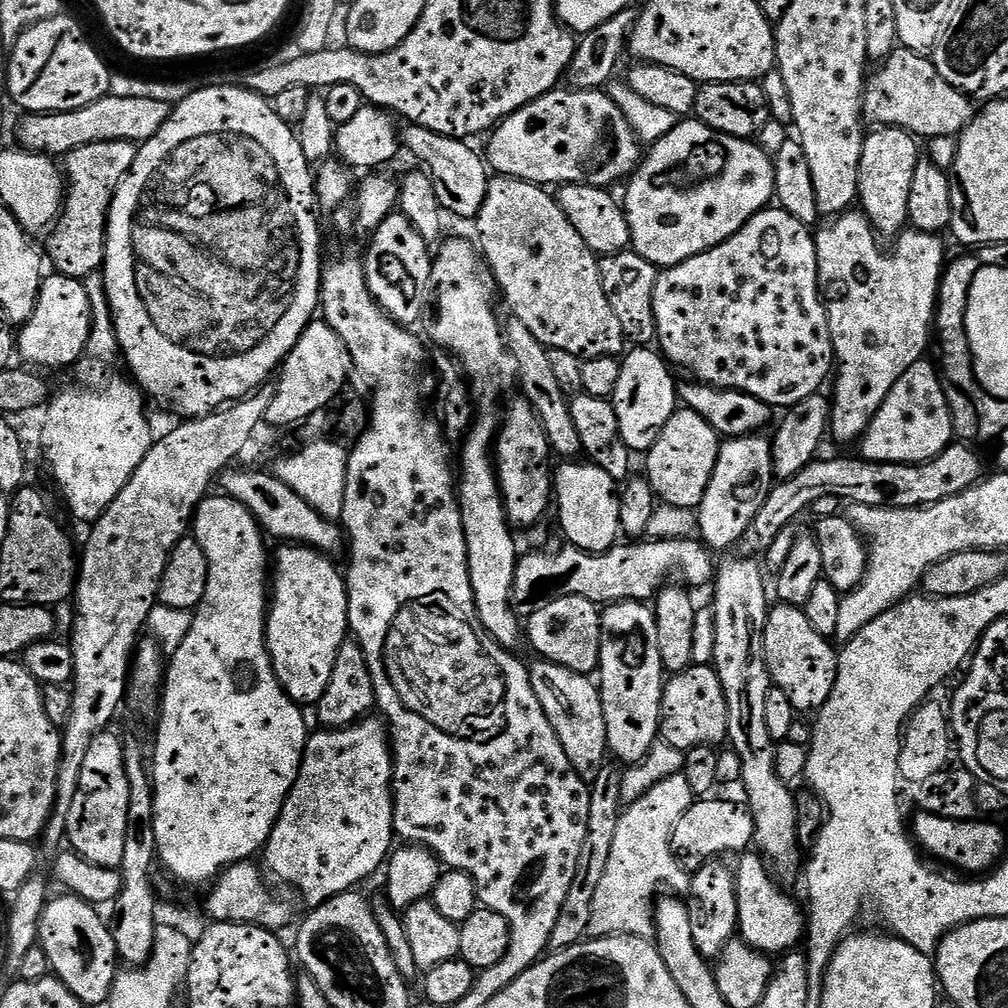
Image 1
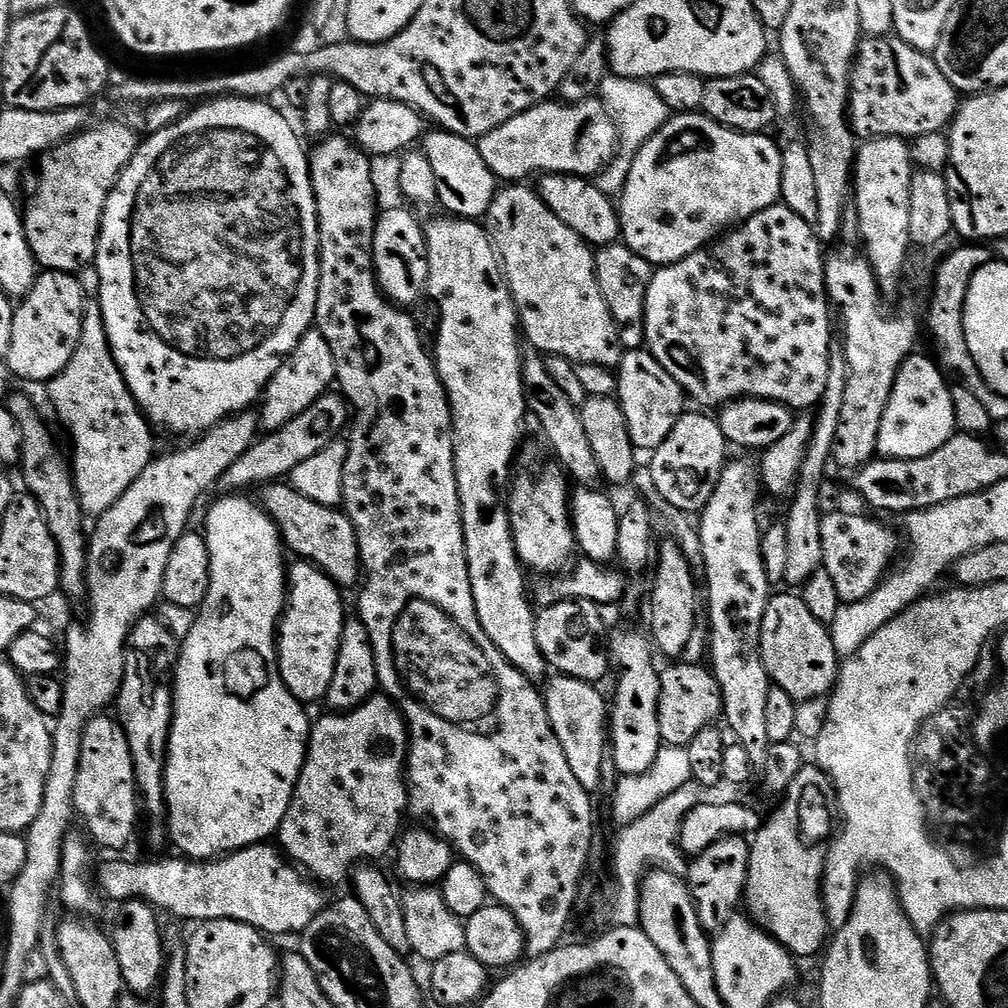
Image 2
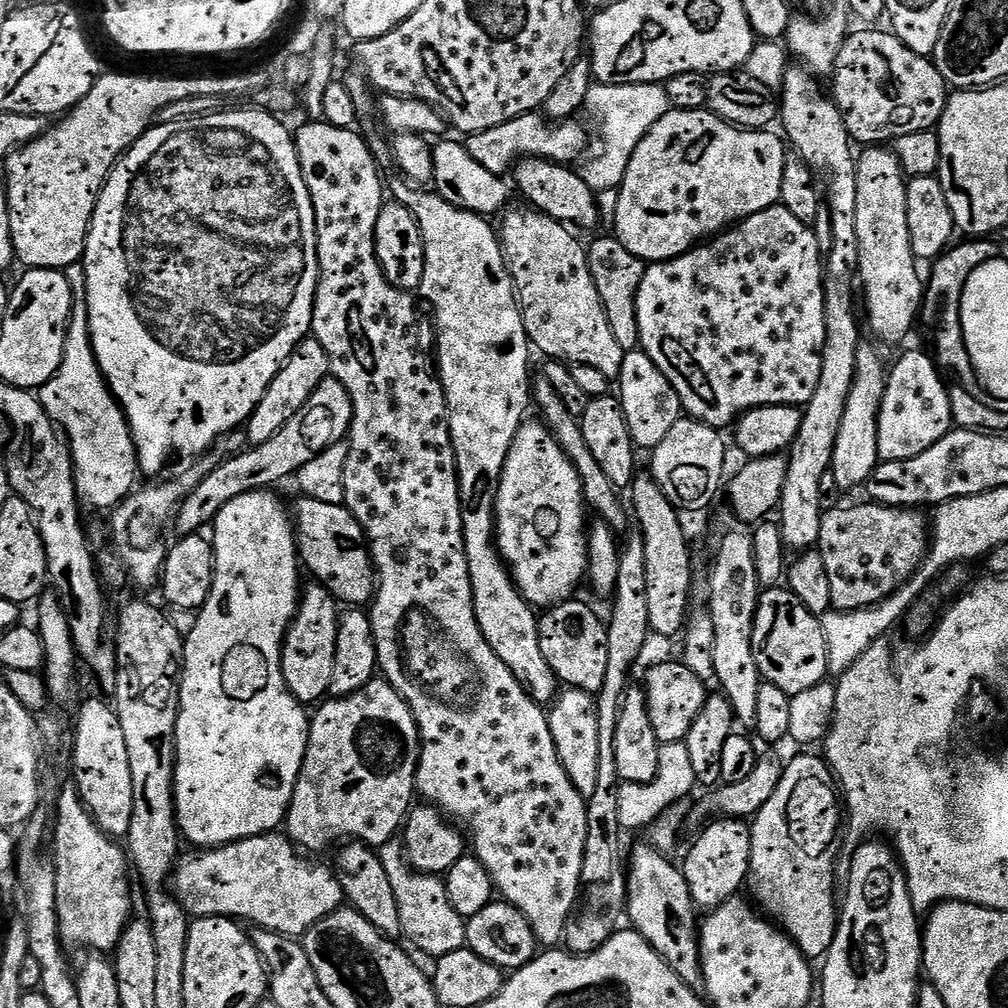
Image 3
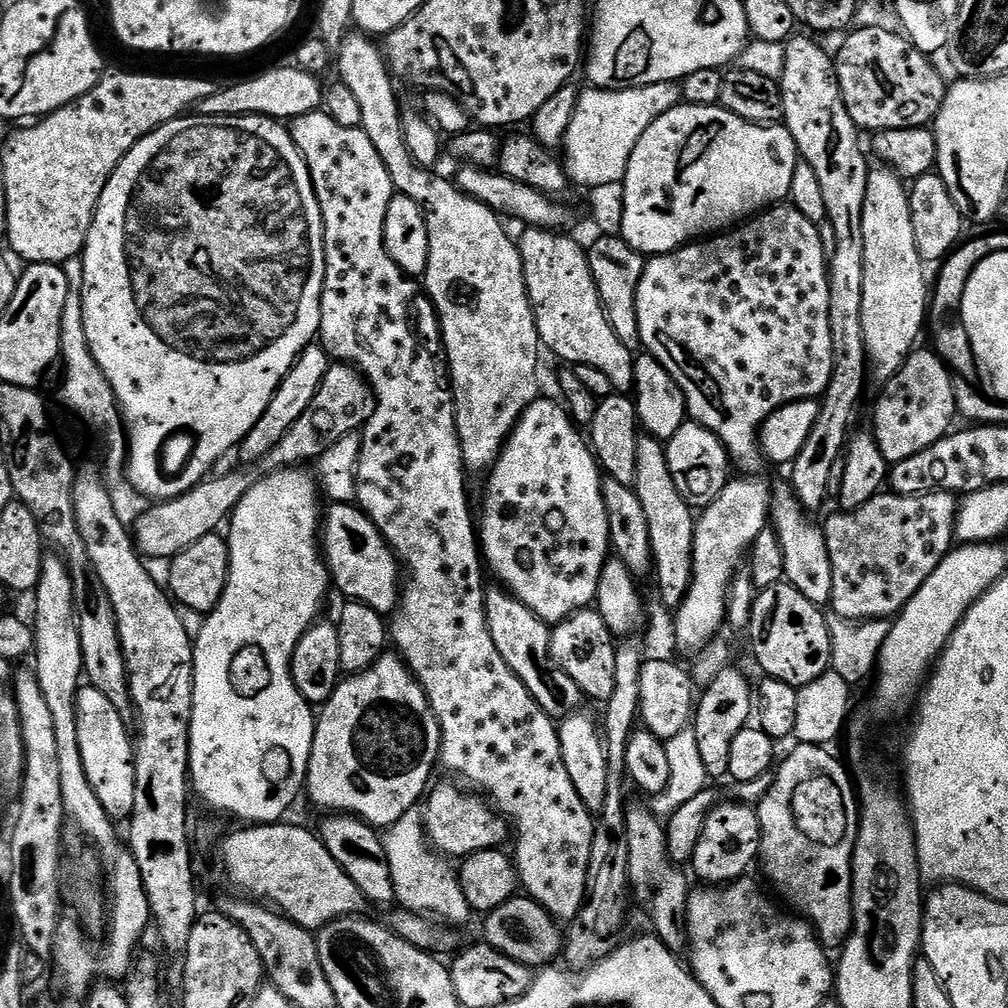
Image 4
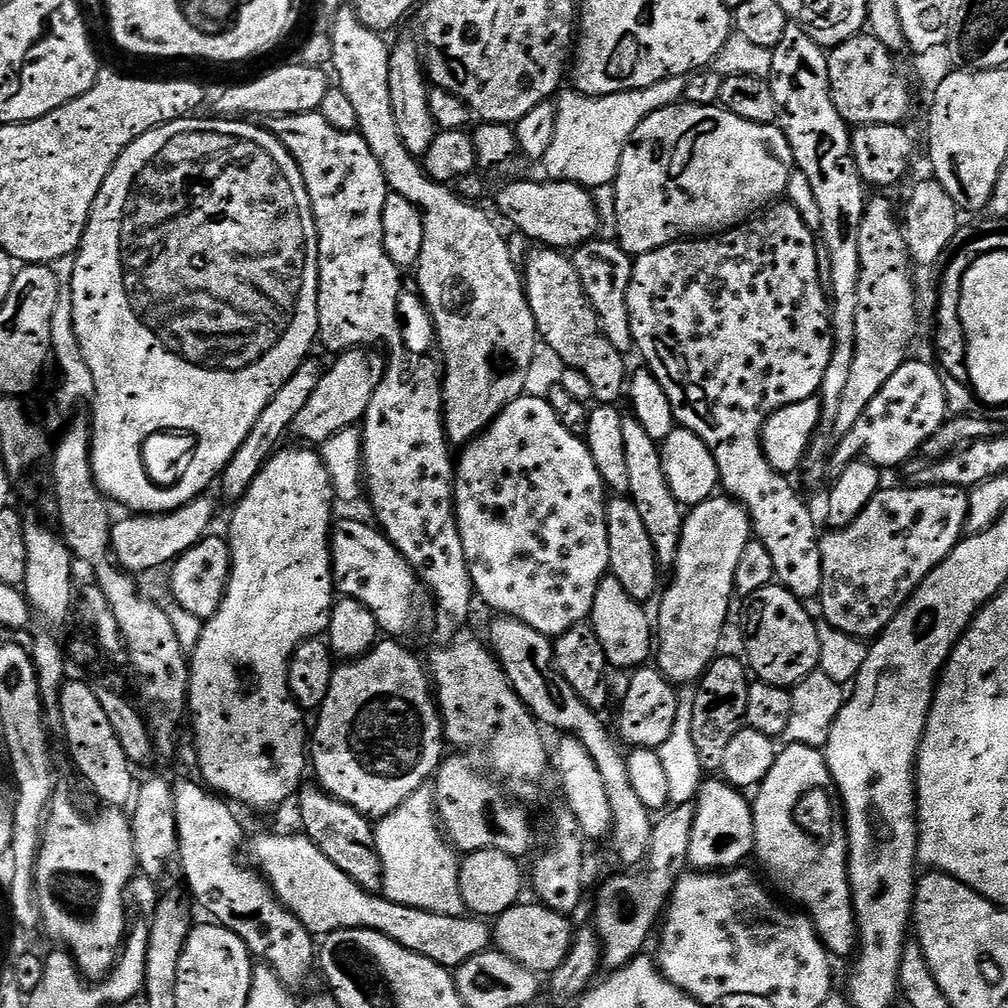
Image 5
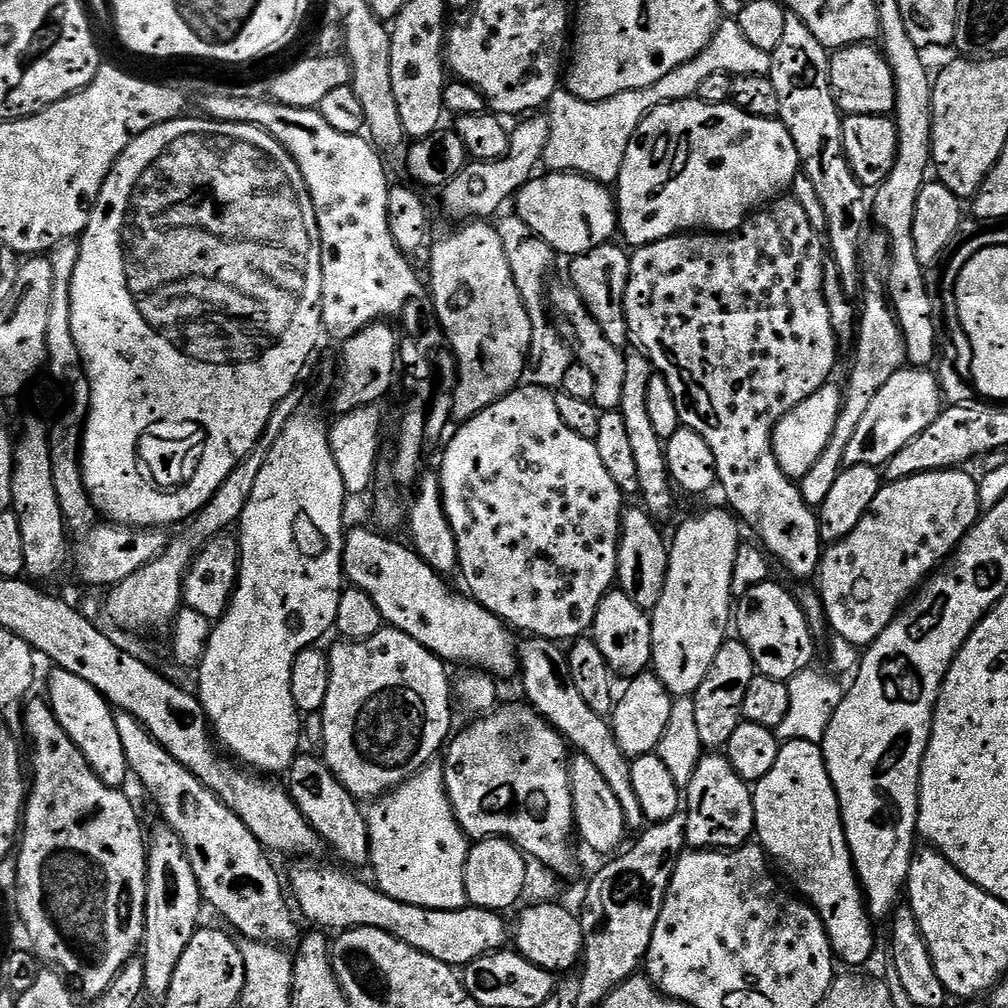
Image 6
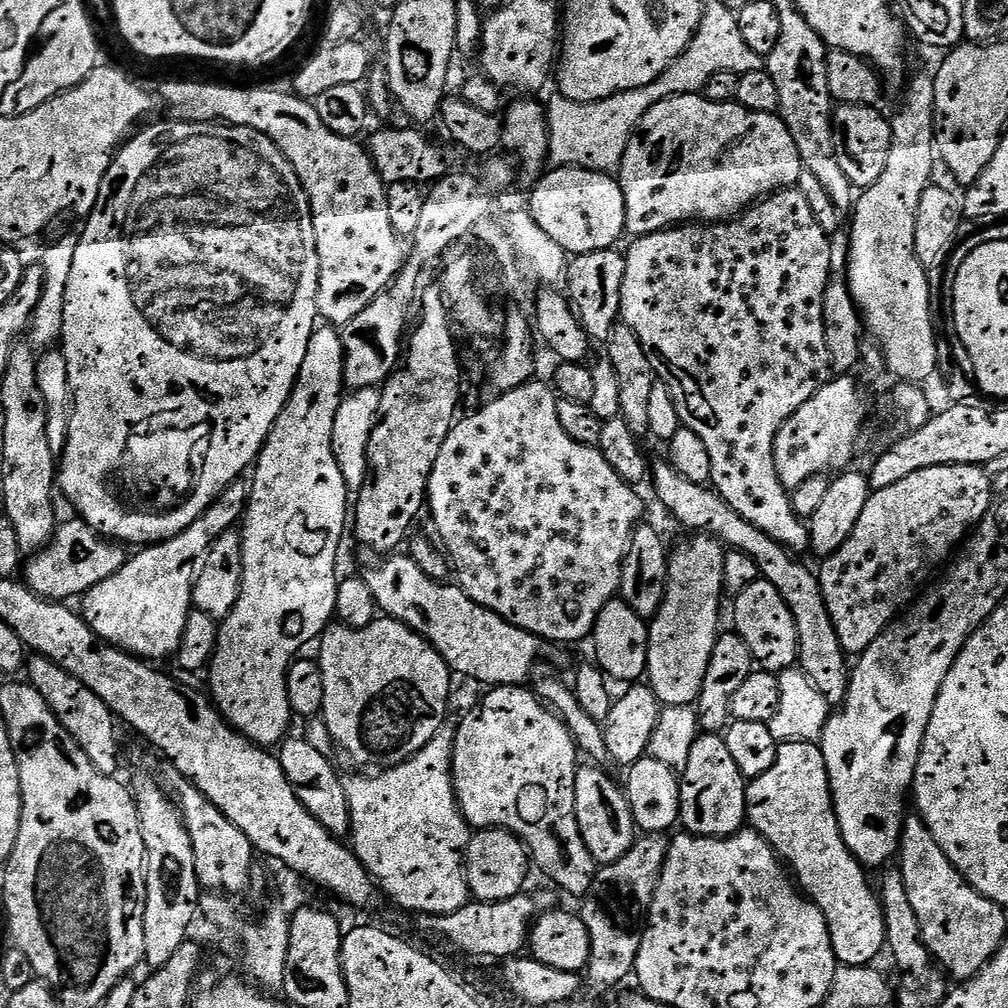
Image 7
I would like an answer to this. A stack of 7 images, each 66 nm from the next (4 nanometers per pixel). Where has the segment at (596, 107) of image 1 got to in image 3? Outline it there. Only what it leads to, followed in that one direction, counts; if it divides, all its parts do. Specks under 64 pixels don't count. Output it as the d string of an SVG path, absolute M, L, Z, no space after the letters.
M527 112L502 126L471 133L467 137L466 147L474 162L482 162L490 174L499 176L504 176L507 168L509 171L517 160L525 156L541 156L559 164L571 165L576 162L572 160L579 161L585 155L584 147L588 144L588 132L578 121L579 119L573 118L553 122L536 112Z

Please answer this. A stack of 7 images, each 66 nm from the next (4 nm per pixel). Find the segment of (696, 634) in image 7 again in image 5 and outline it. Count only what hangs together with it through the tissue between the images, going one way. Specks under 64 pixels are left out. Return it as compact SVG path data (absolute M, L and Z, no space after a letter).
M724 494L713 495L712 499L704 500L701 504L695 505L685 515L684 518L684 529L682 530L682 538L680 539L680 545L678 546L678 554L676 555L676 563L671 569L672 581L667 584L663 589L662 595L659 597L660 600L660 624L658 620L658 656L660 652L660 661L658 661L658 667L669 680L672 681L673 685L679 686L683 684L690 684L699 681L700 677L704 675L704 671L708 669L709 664L716 659L718 655L718 640L722 635L723 624L727 620L728 608L734 601L734 593L736 590L736 583L734 582L734 570L738 570L738 562L742 559L742 549L746 546L746 542L753 539L754 533L752 530L752 519L748 516L748 509L740 503L739 500L729 498Z

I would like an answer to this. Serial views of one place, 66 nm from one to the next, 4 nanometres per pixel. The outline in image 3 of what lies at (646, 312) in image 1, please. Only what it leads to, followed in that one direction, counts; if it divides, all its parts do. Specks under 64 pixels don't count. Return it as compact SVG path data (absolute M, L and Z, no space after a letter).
M608 234L601 240L596 240L586 248L588 254L588 265L590 274L594 278L594 286L598 286L598 298L602 298L602 306L606 310L606 318L610 322L610 330L614 333L614 339L618 346L622 346L625 352L634 352L640 348L640 331L638 330L638 286L642 286L644 277L645 261L639 260L622 242L617 240L615 235Z

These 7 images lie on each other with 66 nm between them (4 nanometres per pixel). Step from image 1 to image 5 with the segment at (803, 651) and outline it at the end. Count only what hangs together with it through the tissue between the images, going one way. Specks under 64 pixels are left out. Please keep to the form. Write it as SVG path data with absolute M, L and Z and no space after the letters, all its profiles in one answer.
M779 582L767 584L753 596L747 597L746 611L743 613L746 644L746 664L751 675L759 683L773 684L779 688L791 689L817 671L820 666L820 647L818 646L817 621L807 612L805 601L795 596L789 588Z

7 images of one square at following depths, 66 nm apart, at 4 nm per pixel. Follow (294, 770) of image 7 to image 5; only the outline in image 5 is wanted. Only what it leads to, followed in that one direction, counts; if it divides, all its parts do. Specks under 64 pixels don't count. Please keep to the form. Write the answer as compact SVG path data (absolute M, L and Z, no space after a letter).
M306 782L300 786L296 796L297 802L303 833L310 837L343 873L368 892L379 893L383 889L384 871L381 856L377 852L373 823L348 803L334 799L314 782Z

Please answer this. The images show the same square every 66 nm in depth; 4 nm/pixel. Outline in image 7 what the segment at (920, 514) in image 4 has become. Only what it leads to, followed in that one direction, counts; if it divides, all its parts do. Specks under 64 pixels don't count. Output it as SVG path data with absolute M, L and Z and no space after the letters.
M951 464L950 466L934 466L930 470L918 470L918 474L910 474L910 478L902 478L894 486L886 486L886 490L872 492L866 502L866 510L862 510L862 518L858 518L858 526L846 538L846 542L834 555L827 557L824 564L818 568L822 594L826 602L826 610L834 622L834 630L838 634L838 642L844 647L845 653L859 654L868 649L883 632L917 599L920 587L932 576L932 571L951 554L961 547L962 541L975 529L976 525L983 520L985 514L989 512L994 503L994 480L987 476L985 469L978 464Z

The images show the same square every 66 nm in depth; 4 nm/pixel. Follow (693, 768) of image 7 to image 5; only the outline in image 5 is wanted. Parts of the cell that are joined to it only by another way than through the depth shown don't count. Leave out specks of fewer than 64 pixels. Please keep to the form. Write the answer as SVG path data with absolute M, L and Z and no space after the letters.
M708 778L700 785L700 792L694 801L696 817L692 827L692 841L688 851L688 862L696 870L727 870L741 867L747 856L751 857L756 851L756 823L752 817L752 804L743 791L732 787L723 778Z

